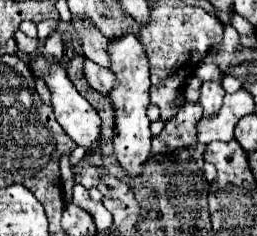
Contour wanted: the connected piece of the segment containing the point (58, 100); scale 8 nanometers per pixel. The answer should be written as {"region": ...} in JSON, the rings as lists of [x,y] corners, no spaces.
{"region":[[[32,55],[30,57],[30,69],[34,73],[36,79],[42,79],[48,89],[50,89],[50,95],[52,95],[52,107],[54,107],[54,115],[56,115],[56,121],[62,125],[62,129],[76,141],[76,145],[82,145],[88,153],[90,153],[90,147],[92,143],[98,139],[100,135],[100,117],[96,113],[96,109],[76,91],[76,87],[72,85],[72,81],[68,79],[68,73],[66,73],[66,67],[60,63],[60,61],[50,61],[46,59],[44,55]]]}

